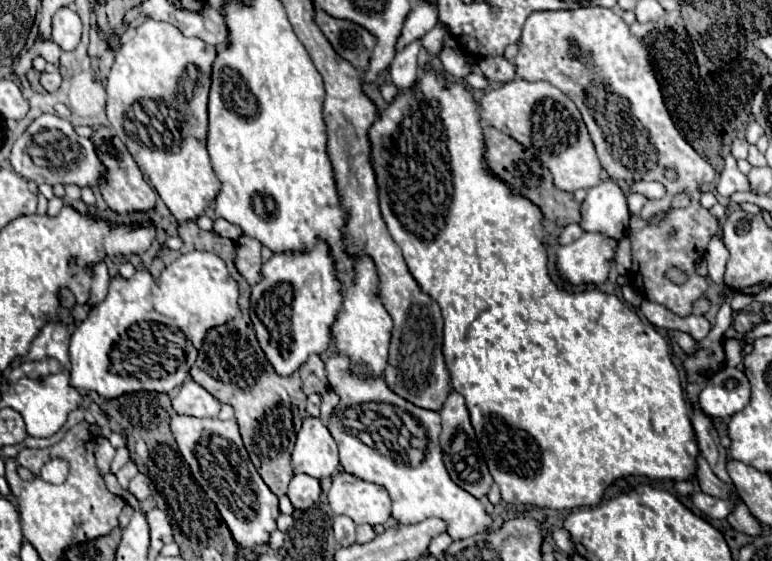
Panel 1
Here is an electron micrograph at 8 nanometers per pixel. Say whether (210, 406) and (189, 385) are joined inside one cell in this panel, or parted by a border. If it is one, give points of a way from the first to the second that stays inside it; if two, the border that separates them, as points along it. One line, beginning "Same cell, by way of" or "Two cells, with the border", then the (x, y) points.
Same cell, by way of (210, 405)

